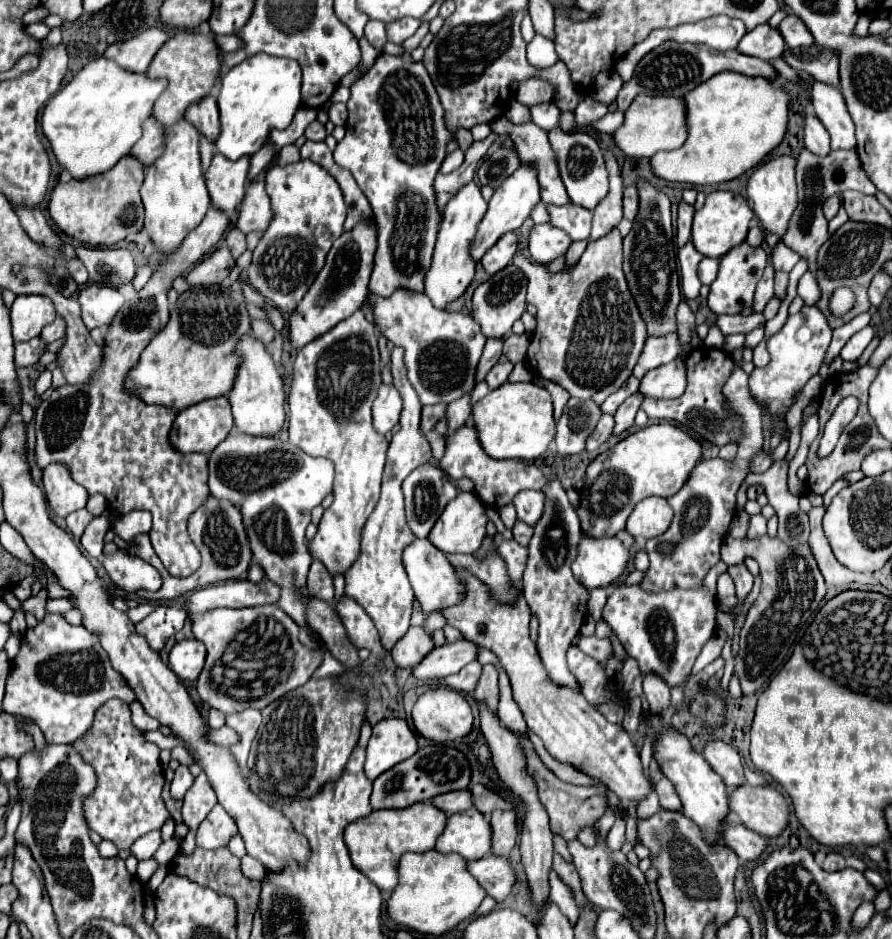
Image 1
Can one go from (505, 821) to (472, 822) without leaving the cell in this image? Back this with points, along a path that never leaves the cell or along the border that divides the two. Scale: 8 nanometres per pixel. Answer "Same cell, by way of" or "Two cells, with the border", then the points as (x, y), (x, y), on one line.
Two cells, with the border (488, 817), (488, 821), (490, 822), (492, 830), (492, 836), (490, 837), (490, 853)

